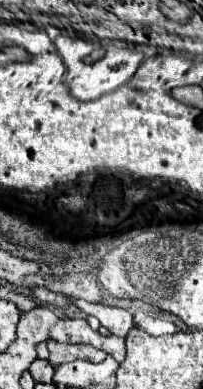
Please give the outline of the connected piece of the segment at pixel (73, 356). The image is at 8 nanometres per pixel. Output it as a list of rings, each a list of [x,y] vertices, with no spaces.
[[[52,338],[46,344],[50,350],[48,362],[52,366],[60,366],[60,364],[72,362],[72,360],[102,362],[106,358],[106,354],[102,350],[98,350],[94,346],[86,346],[86,344],[62,344],[62,342],[52,342]]]

